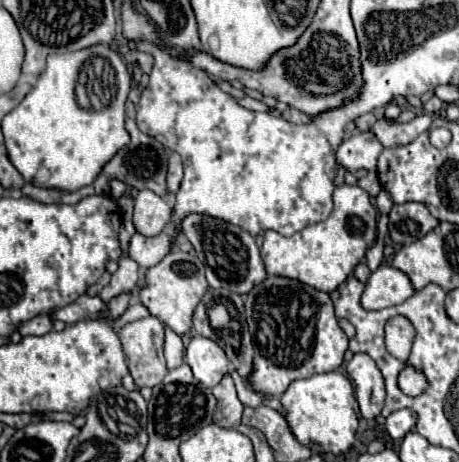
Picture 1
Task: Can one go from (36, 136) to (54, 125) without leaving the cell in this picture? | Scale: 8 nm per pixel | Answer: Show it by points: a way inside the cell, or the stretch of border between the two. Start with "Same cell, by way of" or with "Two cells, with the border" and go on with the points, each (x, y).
Same cell, by way of (45, 135)

